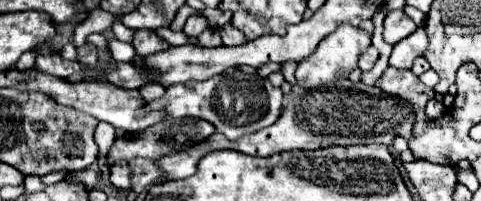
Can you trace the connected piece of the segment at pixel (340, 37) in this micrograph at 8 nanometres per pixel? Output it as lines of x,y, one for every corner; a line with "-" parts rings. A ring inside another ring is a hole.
342,23
336,33
328,35
328,39
320,41
320,47
316,47
316,51
308,59
298,63
296,83
304,89
316,89
316,87
334,83
338,79
348,79
348,75
354,69
358,69
358,59
368,47
370,47
370,37
366,31
354,29
354,27
348,27
348,23

